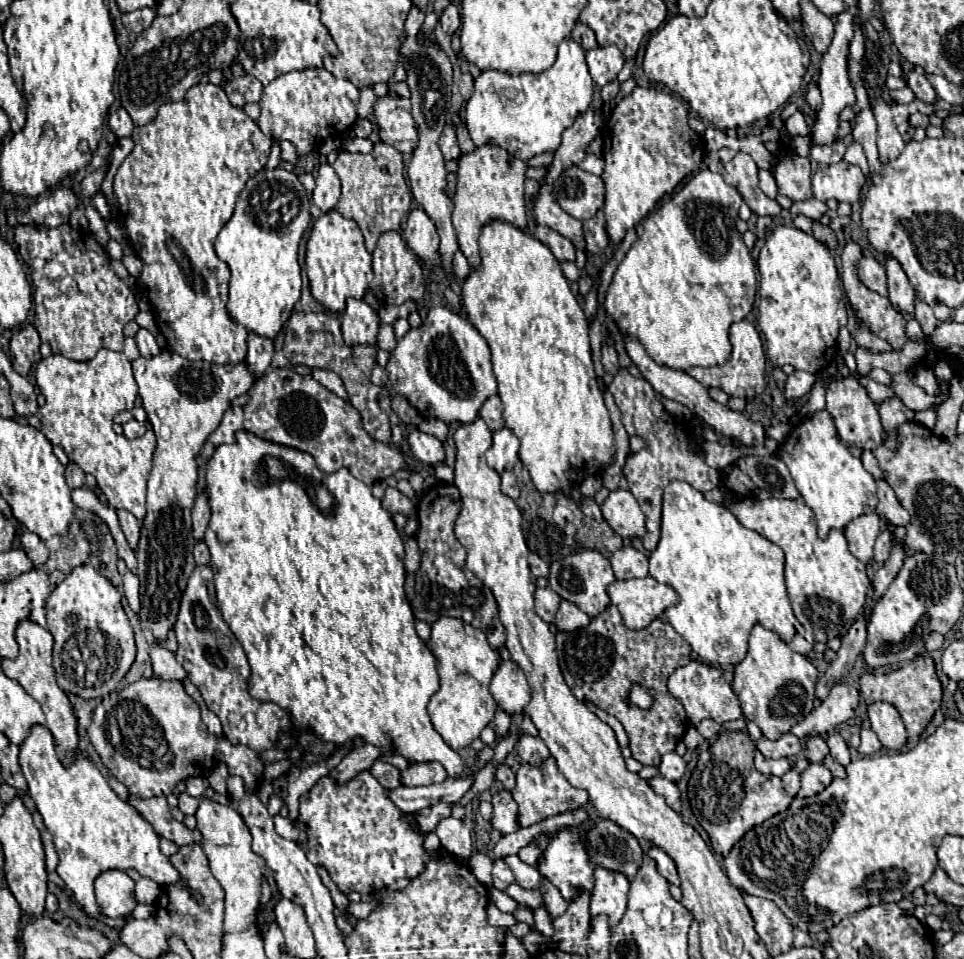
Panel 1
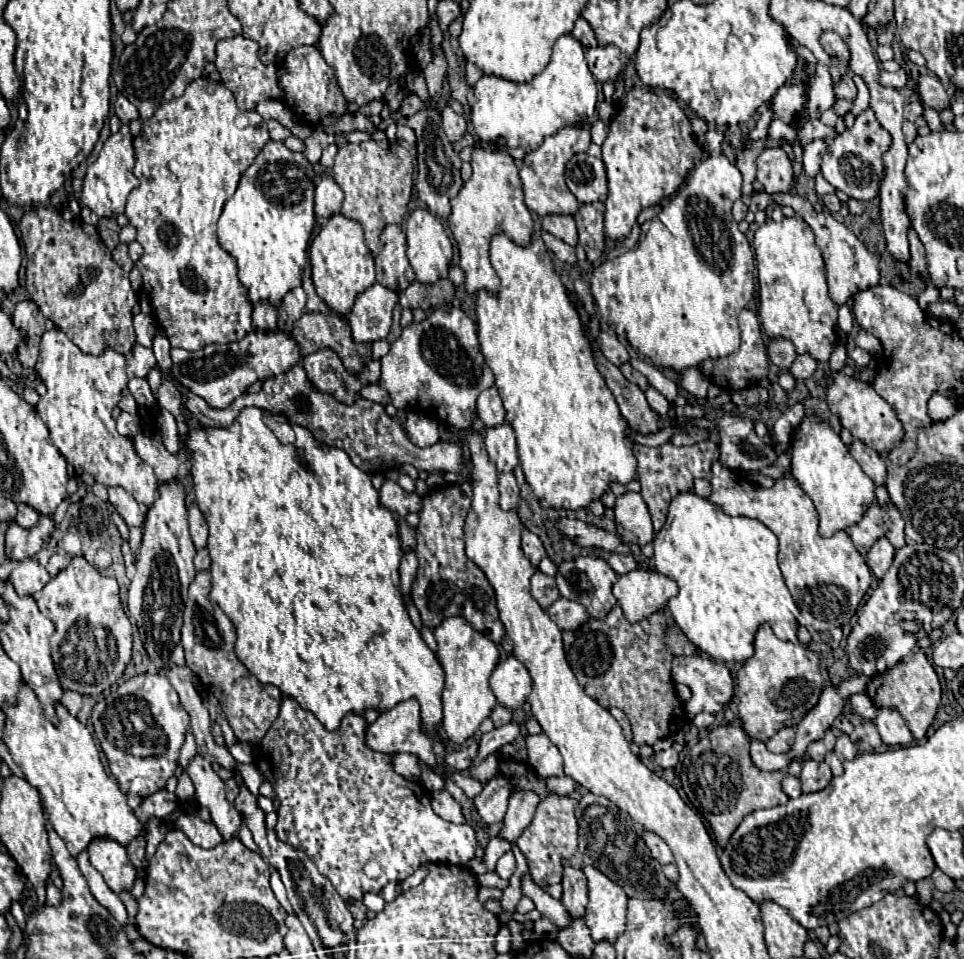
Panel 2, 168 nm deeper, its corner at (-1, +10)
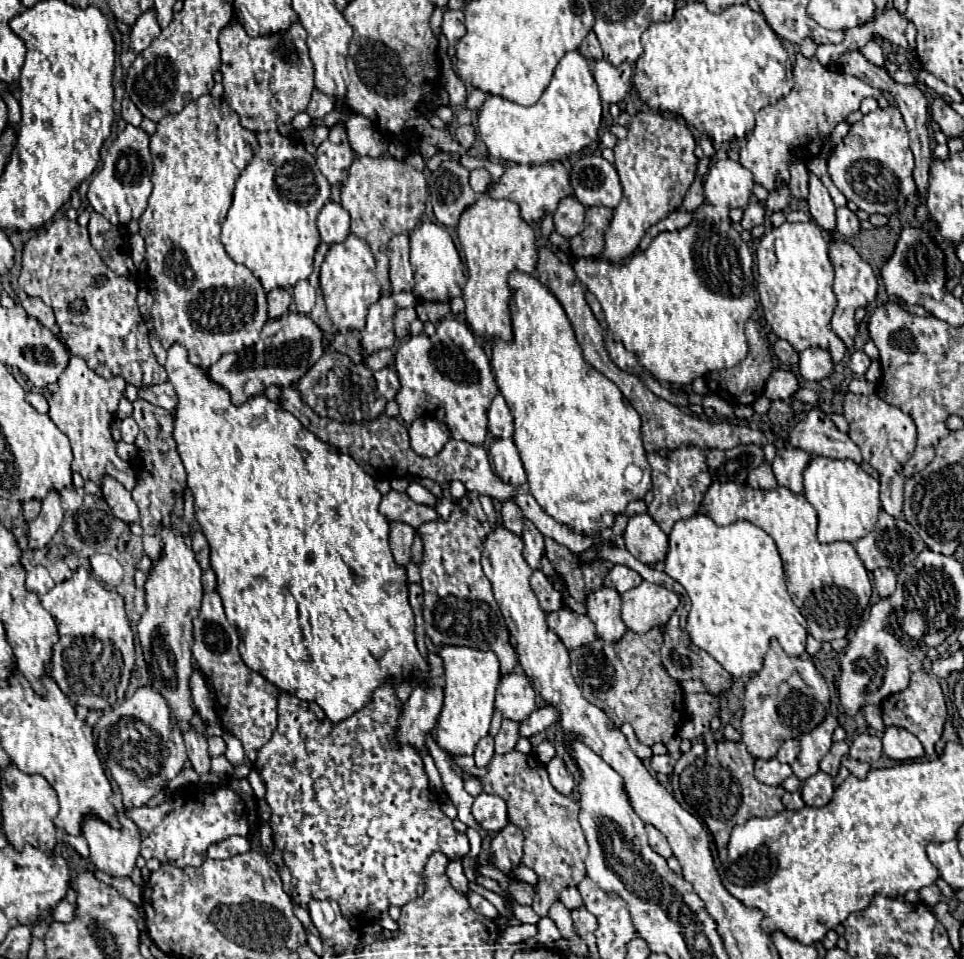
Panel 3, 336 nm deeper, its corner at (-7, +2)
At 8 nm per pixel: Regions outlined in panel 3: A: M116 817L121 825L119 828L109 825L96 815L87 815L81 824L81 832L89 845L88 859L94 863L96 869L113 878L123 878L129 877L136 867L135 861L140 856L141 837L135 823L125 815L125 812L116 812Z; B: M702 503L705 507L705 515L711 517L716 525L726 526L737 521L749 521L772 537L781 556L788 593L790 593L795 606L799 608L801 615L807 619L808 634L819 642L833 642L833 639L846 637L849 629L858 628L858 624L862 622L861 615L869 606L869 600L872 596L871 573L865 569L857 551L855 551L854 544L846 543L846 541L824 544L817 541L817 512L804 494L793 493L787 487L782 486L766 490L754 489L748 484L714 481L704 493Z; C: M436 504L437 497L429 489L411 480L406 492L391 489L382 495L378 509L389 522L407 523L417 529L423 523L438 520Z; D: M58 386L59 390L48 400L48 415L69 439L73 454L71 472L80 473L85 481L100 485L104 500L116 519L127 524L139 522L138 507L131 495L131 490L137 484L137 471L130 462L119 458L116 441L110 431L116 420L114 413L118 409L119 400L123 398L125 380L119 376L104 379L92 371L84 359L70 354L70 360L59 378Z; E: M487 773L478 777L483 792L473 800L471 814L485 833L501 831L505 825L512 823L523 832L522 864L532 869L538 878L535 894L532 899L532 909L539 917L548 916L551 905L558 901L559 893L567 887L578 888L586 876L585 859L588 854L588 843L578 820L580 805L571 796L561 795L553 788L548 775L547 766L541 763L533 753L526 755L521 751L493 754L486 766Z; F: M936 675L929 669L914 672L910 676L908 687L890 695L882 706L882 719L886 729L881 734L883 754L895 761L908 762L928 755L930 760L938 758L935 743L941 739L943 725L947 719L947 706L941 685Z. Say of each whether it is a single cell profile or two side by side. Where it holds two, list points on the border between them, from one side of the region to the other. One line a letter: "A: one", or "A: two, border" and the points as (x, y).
A: one
B: one
C: two, border (406, 492), (415, 502), (427, 504), (434, 508)
D: two, border (100, 484), (100, 478), (104, 474), (109, 474), (130, 492)
E: two, border (483, 792), (496, 794), (504, 802), (508, 822)
F: two, border (886, 728), (889, 726), (906, 728), (920, 742), (926, 754)

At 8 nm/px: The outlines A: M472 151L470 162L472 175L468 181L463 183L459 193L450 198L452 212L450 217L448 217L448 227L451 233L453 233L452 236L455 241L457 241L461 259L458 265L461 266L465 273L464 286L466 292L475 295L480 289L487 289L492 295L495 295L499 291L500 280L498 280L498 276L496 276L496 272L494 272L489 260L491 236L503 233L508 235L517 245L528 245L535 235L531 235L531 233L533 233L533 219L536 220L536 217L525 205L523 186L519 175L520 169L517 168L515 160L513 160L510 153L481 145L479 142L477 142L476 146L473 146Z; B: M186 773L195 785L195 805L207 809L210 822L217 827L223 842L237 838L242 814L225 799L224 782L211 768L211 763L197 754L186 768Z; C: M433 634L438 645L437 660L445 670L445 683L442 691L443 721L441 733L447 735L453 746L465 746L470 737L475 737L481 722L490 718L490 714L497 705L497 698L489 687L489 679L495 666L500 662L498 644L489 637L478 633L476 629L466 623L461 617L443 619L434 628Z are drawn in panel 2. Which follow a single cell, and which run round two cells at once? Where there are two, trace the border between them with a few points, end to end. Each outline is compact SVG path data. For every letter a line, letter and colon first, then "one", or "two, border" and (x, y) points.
A: one
B: one
C: one

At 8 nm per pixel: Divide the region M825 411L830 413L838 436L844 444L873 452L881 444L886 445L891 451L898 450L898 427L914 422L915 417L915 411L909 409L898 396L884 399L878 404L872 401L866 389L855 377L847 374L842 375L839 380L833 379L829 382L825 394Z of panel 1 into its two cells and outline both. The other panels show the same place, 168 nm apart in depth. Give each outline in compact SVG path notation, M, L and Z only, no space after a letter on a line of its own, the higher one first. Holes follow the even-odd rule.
M844 374L839 380L833 379L829 382L825 394L825 411L830 413L840 440L847 446L874 452L874 449L883 444L885 431L881 424L877 403L870 399L866 389L854 376Z
M898 396L880 401L877 408L885 431L883 445L891 451L896 451L899 446L898 427L904 423L914 422L915 411L909 409Z

